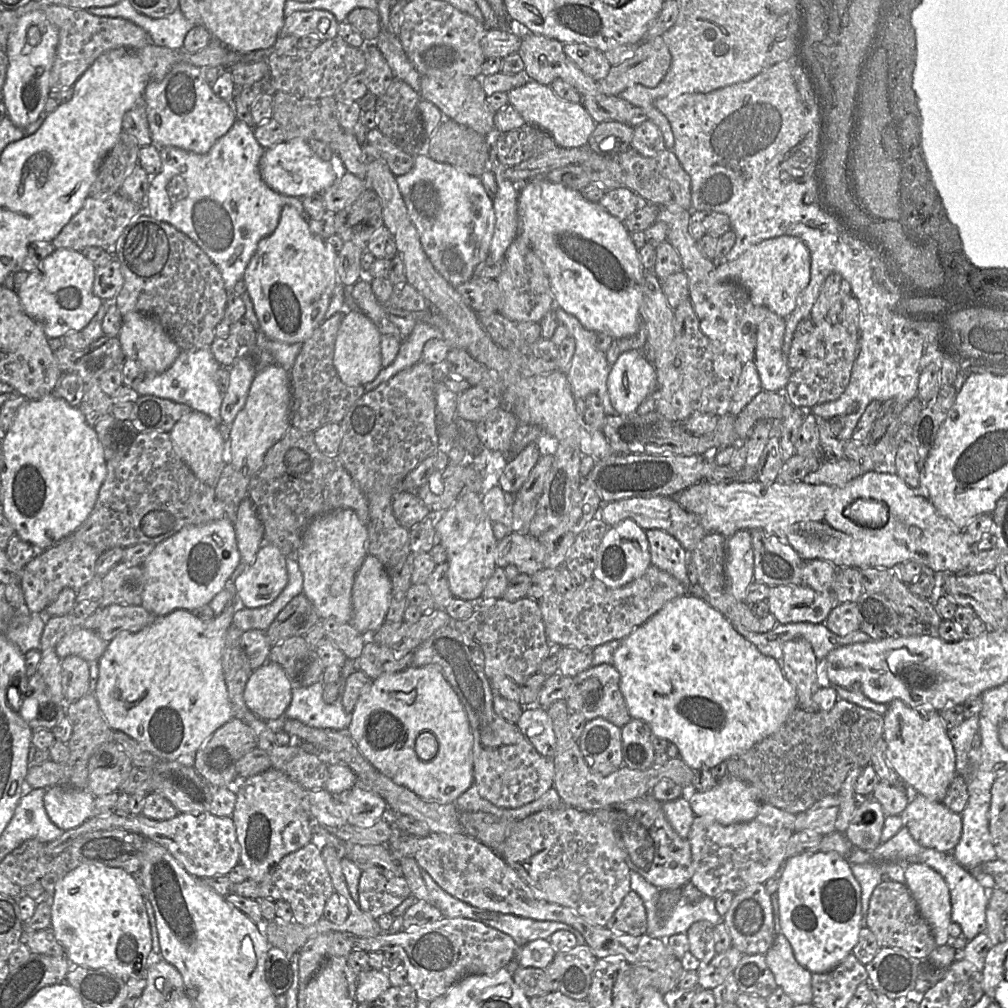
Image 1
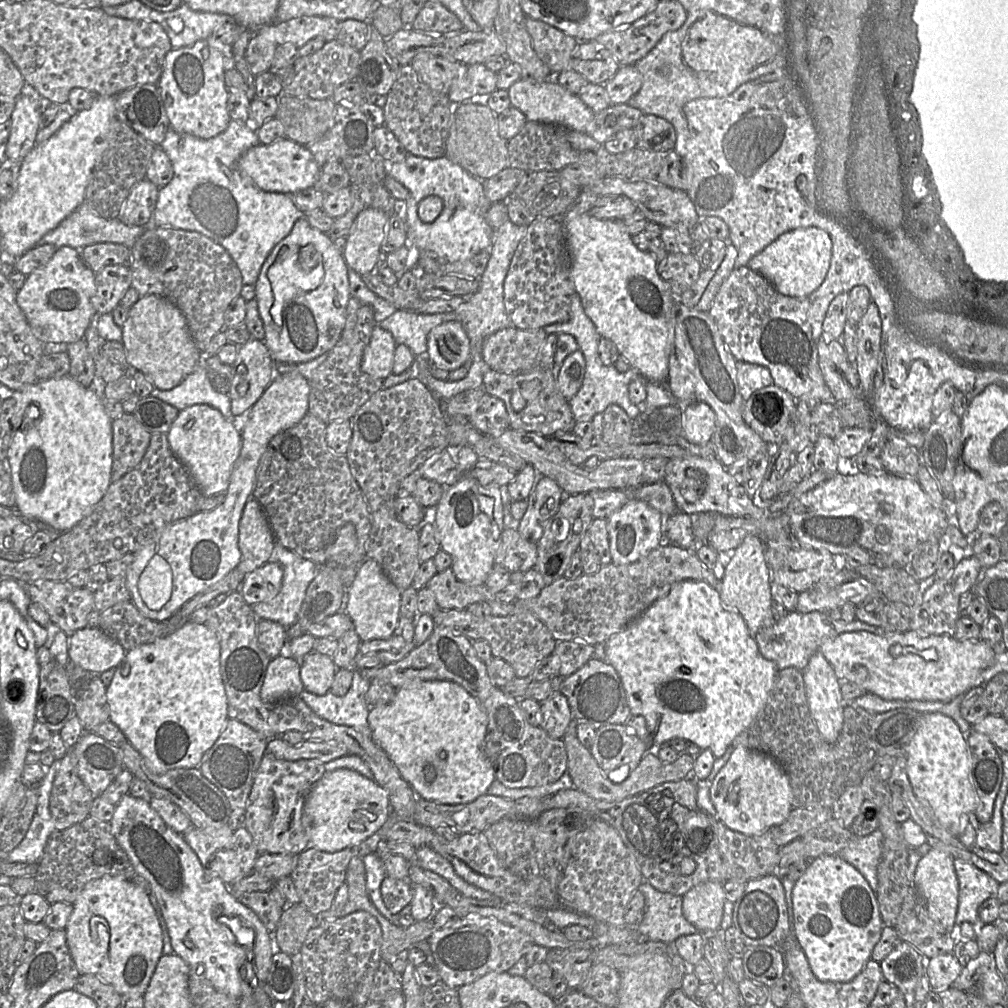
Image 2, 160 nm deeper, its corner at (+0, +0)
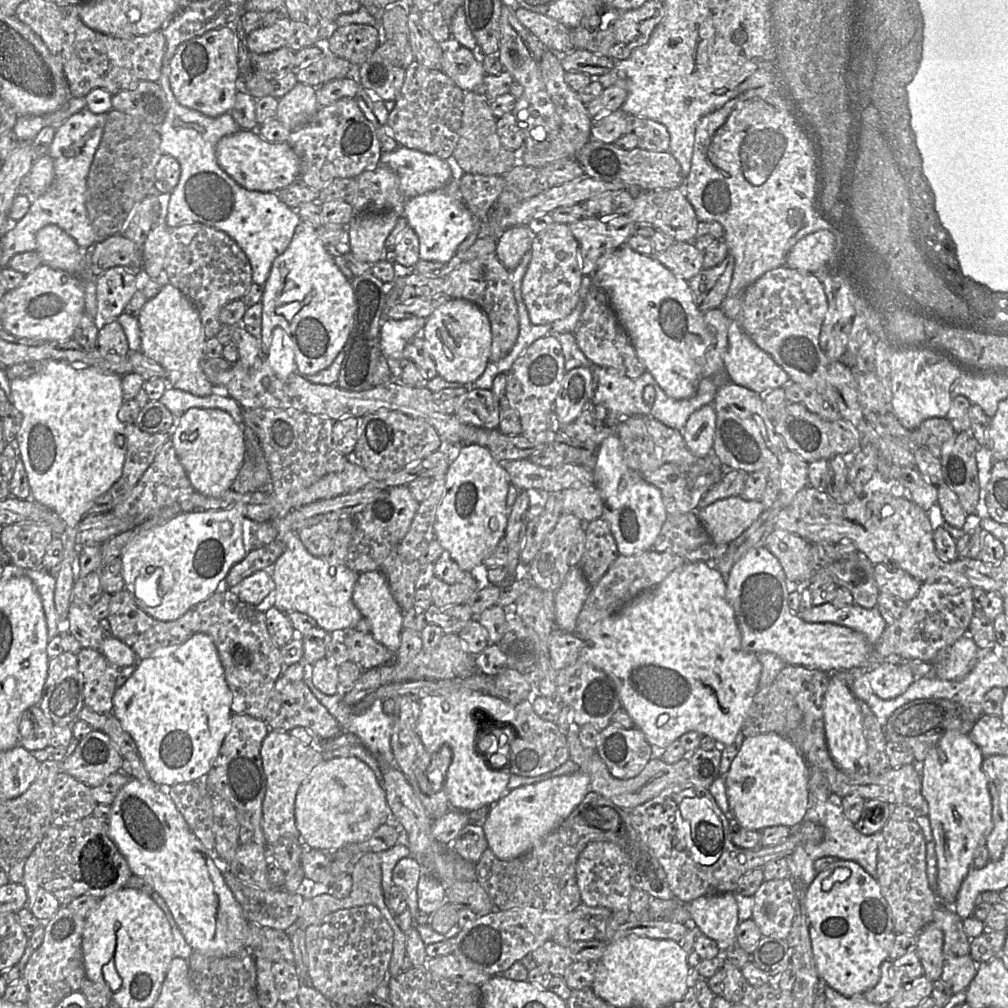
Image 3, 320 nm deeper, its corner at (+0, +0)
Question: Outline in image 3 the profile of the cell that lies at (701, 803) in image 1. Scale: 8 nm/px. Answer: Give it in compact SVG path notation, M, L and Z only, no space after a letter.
M774 733L745 738L724 776L731 815L748 830L772 826L797 827L809 807L808 764L786 738Z

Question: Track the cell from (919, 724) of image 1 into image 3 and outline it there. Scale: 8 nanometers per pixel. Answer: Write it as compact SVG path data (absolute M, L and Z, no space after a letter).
M946 732L928 752L920 765L921 794L927 803L927 815L937 856L936 893L943 902L953 905L970 867L974 851L986 845L993 828L992 798L982 769L983 754L968 734Z

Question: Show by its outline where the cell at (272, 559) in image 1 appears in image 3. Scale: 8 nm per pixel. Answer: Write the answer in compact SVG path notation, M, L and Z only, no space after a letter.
M260 570L243 579L238 585L227 588L253 606L268 602L273 597L275 582L270 570Z

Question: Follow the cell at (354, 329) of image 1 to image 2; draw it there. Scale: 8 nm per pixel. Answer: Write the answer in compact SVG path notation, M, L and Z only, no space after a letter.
M377 325L365 348L361 370L373 378L384 380L393 373L396 341L392 334Z

